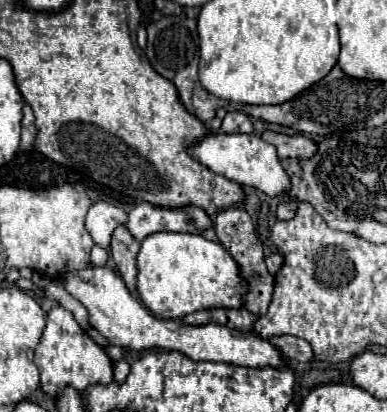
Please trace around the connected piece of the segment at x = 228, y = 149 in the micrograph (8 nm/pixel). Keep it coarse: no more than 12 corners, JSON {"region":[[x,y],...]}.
{"region":[[209,133],[189,153],[269,197],[289,193],[273,145]]}

